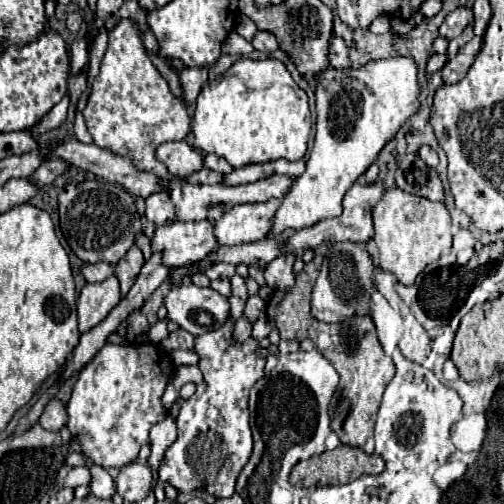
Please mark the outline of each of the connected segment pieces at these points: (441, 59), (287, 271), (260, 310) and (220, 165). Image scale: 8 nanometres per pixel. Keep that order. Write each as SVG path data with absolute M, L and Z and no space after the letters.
M437 53L437 55L433 55L431 59L429 59L429 63L427 63L427 75L433 75L435 71L439 71L445 63L447 63L447 59L449 59L449 55L447 53Z
M287 253L271 261L265 269L265 281L271 289L275 291L289 291L295 285L295 275L293 275L293 261L295 255Z
M251 295L245 303L245 309L243 309L243 317L247 317L247 321L255 323L261 315L265 313L265 301L257 295Z
M207 155L205 157L205 167L211 169L211 171L217 171L217 173L223 173L223 175L233 171L233 167L223 157L217 157L217 155Z

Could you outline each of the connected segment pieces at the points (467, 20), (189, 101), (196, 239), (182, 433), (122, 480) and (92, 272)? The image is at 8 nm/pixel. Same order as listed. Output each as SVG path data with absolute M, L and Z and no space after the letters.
M461 5L453 13L447 15L439 33L445 35L447 39L455 39L467 25L473 25L473 9L467 5Z
M187 67L187 69L183 69L183 73L181 73L181 85L183 85L183 91L185 91L185 95L183 95L185 105L191 107L195 103L195 97L199 93L199 89L202 89L208 81L208 72L209 67Z
M175 221L157 227L153 235L153 251L163 253L163 263L169 267L195 263L207 257L217 245L211 221Z
M231 319L219 329L219 331L211 331L205 333L201 337L195 339L195 351L201 357L199 369L203 371L203 385L197 385L197 391L183 403L179 417L177 417L177 439L175 443L165 452L163 465L159 467L159 481L173 485L177 491L183 493L191 493L195 489L207 489L209 493L215 493L215 485L219 483L219 497L221 495L233 495L235 491L235 481L243 469L243 465L247 465L249 457L253 450L253 437L251 427L249 427L249 409L247 409L247 401L249 401L249 391L255 385L255 381L259 381L263 377L263 367L265 367L265 359L255 355L255 349L259 347L259 341L255 339L247 339L243 343L235 343L231 345Z
M129 463L121 469L119 477L115 479L117 485L117 493L123 497L123 501L127 503L135 503L147 497L147 493L151 491L153 485L153 475L149 465L145 463Z
M95 263L95 265L85 265L83 267L83 277L89 281L89 283L99 283L99 281L105 281L109 275L113 275L113 265L109 263Z

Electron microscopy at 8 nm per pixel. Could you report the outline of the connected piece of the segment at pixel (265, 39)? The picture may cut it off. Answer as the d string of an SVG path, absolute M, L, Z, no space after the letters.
M257 31L255 37L251 39L251 45L257 49L257 51L275 51L279 45L277 45L277 39L273 33L269 31Z

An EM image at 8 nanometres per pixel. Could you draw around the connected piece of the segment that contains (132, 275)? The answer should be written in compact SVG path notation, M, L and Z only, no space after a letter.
M133 245L127 251L127 255L115 265L115 277L119 279L121 297L125 297L127 291L131 289L131 285L135 283L143 263L145 263L145 257L143 257L141 249L137 245Z

